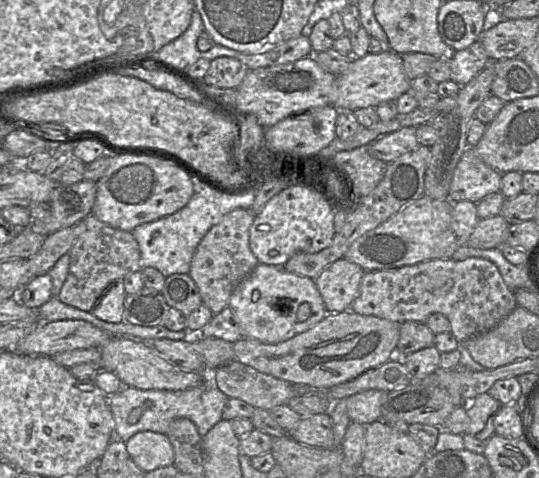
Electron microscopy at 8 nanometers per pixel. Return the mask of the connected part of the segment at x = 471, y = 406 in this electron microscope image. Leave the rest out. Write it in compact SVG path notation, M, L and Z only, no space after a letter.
M486 392L463 406L470 418L467 434L483 441L495 434L494 417L501 407L499 401Z

